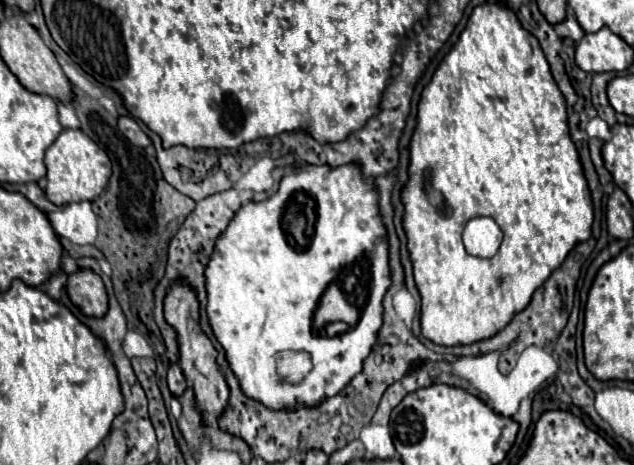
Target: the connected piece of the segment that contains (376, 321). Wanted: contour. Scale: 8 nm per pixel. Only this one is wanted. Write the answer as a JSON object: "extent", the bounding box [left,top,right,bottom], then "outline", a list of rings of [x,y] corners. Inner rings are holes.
{"extent":[205,162,389,410],"outline":[[[355,162],[335,168],[329,164],[305,164],[287,170],[279,182],[279,190],[267,200],[243,204],[231,218],[229,226],[219,234],[205,268],[207,320],[217,342],[225,348],[229,368],[235,372],[245,396],[259,400],[271,410],[295,408],[295,404],[315,408],[315,404],[321,404],[325,398],[339,394],[363,370],[363,360],[369,356],[377,332],[383,326],[383,296],[389,286],[389,240],[379,214],[379,192],[375,184],[363,176],[361,166]],[[357,262],[365,262],[365,266],[361,266],[361,270],[365,270],[365,312],[361,310],[357,326],[327,334],[327,326],[317,328],[313,324],[319,298],[337,278],[339,270]],[[279,350],[307,350],[311,354],[313,370],[301,384],[279,380],[273,358]]]}

